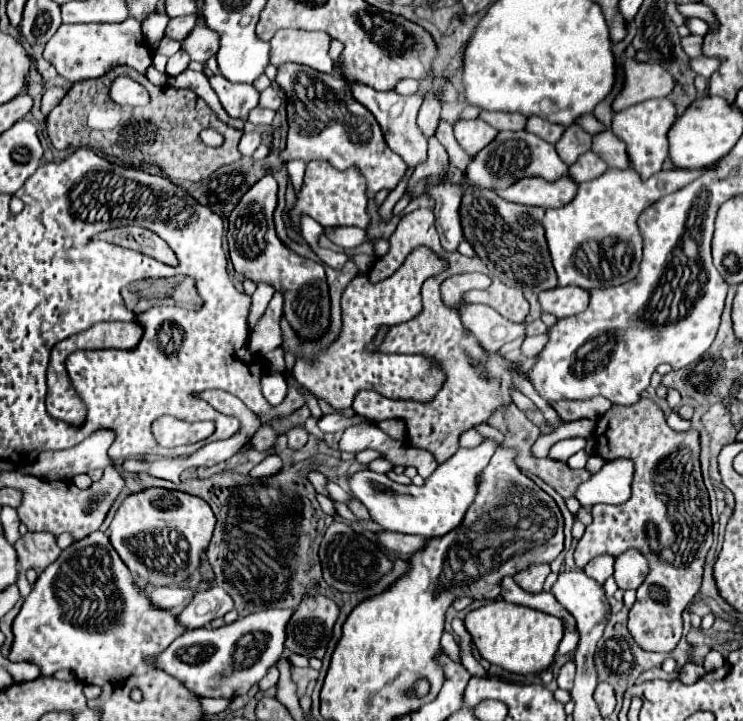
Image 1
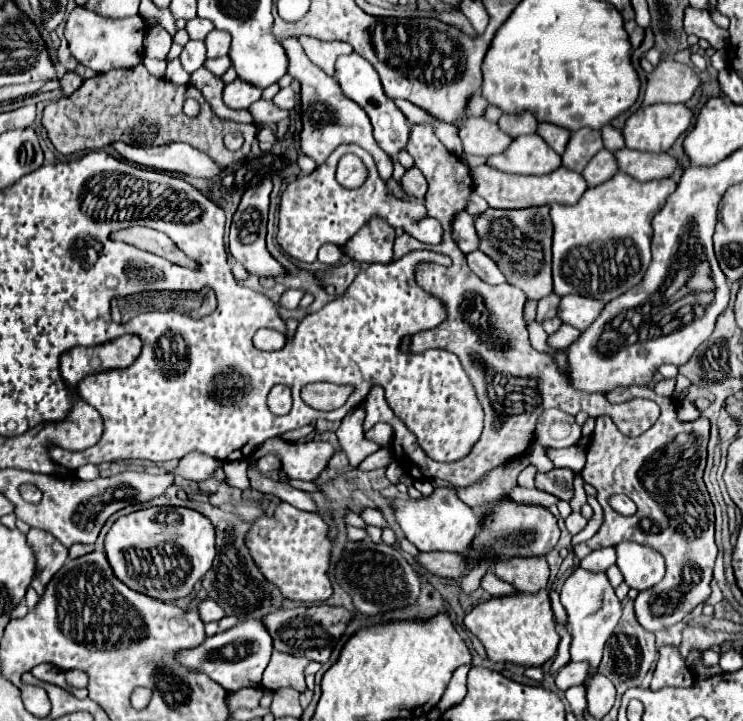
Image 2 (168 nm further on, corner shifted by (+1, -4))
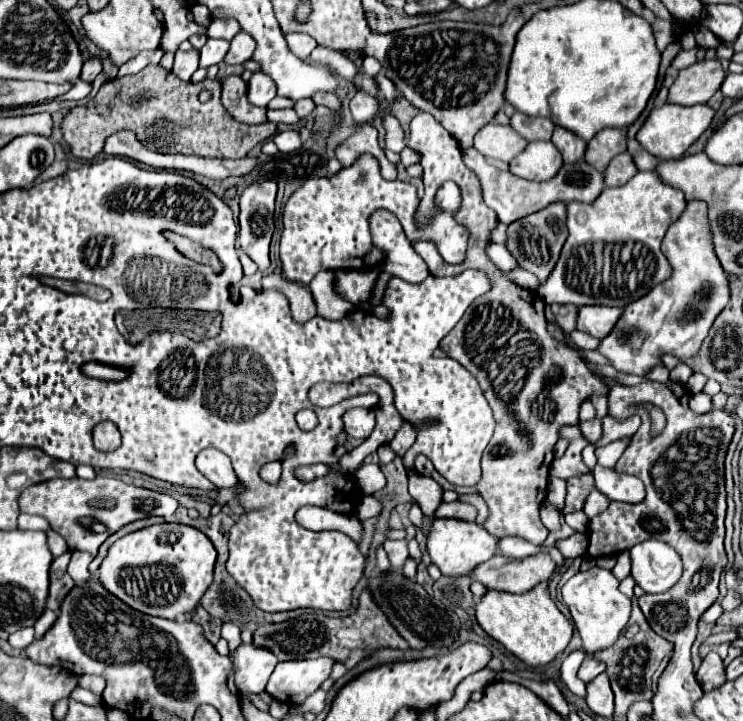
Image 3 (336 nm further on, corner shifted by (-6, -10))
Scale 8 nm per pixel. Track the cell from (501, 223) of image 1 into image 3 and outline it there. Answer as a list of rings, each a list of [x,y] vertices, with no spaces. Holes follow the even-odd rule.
[[[558,202],[558,204],[546,206],[540,212],[524,216],[522,220],[512,222],[508,226],[508,232],[506,232],[506,248],[516,258],[518,268],[532,272],[540,280],[540,284],[544,284],[548,280],[548,276],[552,274],[552,268],[558,262],[558,256],[560,256],[560,250],[562,250],[562,244],[564,244],[566,236],[568,236],[566,204]]]

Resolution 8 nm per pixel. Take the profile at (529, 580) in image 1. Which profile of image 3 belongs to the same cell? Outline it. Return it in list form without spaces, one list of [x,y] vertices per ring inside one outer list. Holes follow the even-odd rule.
[[[536,554],[524,560],[510,560],[502,556],[494,556],[488,562],[476,566],[470,578],[488,586],[488,590],[504,590],[504,592],[530,592],[540,582],[552,578],[556,564],[546,554]]]

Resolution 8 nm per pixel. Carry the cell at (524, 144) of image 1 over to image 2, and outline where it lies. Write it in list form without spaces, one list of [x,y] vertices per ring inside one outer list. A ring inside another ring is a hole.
[[[529,134],[515,138],[503,154],[491,156],[487,164],[509,174],[543,176],[561,166],[561,156],[553,152],[553,148],[549,148],[541,136]]]

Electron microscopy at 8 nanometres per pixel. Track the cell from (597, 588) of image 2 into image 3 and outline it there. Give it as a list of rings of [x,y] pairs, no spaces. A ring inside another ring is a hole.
[[[592,566],[586,572],[578,572],[562,586],[562,600],[568,606],[574,626],[582,638],[582,650],[586,656],[594,656],[600,650],[614,646],[618,636],[628,624],[630,618],[630,598],[618,590],[618,580],[610,570]]]

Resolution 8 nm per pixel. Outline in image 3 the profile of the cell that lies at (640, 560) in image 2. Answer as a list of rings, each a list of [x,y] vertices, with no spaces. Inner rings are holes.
[[[646,540],[630,548],[632,560],[632,578],[636,584],[652,594],[670,590],[682,574],[680,556],[664,542]]]

